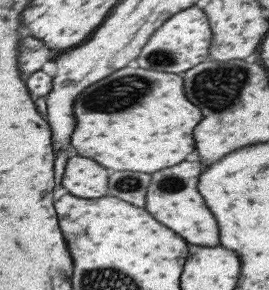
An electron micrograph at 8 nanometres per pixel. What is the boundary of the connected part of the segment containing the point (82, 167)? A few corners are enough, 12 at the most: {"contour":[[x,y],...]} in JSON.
{"contour":[[67,159],[61,185],[75,197],[107,195],[109,173],[95,161]]}

